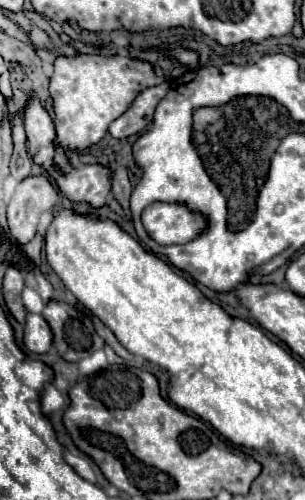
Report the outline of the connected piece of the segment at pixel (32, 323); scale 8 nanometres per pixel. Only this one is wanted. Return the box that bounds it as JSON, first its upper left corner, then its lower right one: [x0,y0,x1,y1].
[24,313,52,353]

